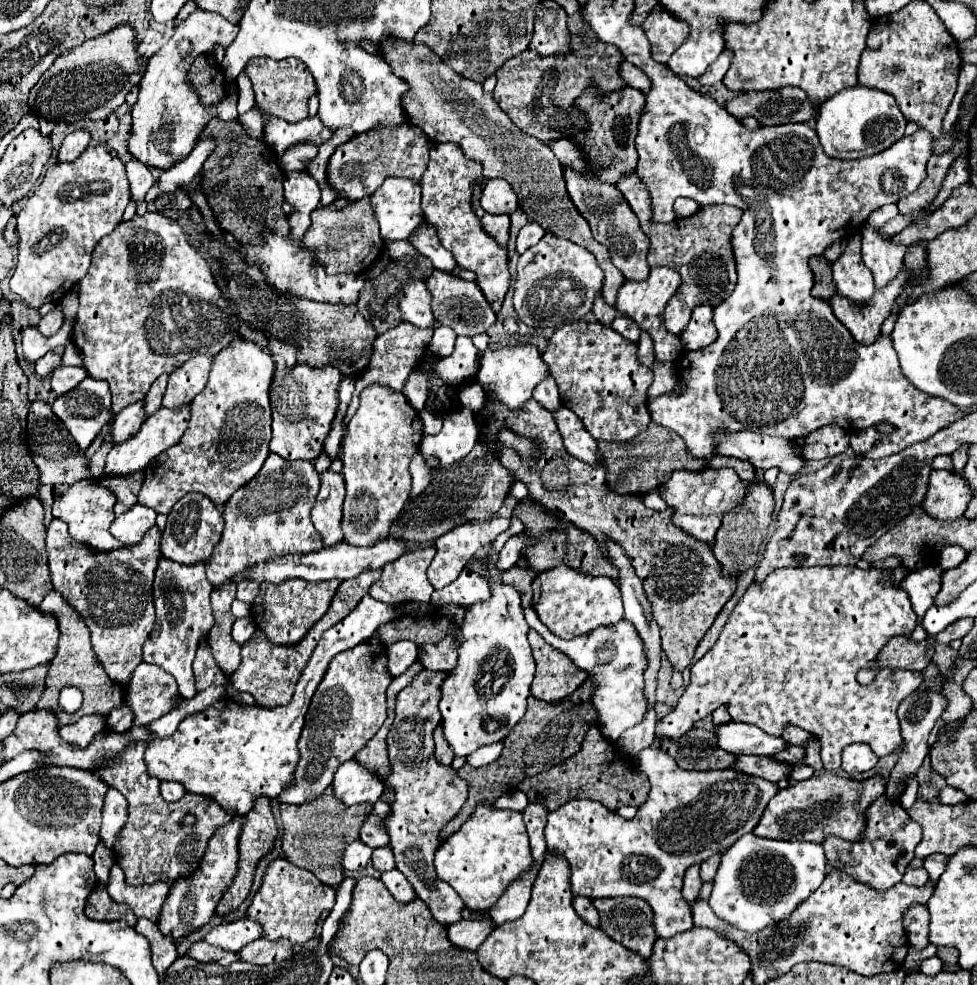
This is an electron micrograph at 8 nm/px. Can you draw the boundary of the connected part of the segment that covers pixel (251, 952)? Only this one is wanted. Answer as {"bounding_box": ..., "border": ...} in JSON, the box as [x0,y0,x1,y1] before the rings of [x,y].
{"bounding_box":[238,939,292,965],"border":[[[256,939],[238,951],[240,961],[254,965],[280,965],[282,961],[290,959],[290,953],[292,945],[286,945],[286,941],[272,943],[266,939]]]}

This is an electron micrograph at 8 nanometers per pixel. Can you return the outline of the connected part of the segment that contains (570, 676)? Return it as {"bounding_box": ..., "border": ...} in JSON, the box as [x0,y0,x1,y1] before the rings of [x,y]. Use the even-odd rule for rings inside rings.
{"bounding_box":[528,629,588,701],"border":[[[534,629],[528,631],[528,641],[536,661],[536,675],[532,681],[532,695],[542,701],[558,701],[560,697],[570,695],[586,677],[588,673],[578,669],[570,657],[562,651],[554,649]]]}

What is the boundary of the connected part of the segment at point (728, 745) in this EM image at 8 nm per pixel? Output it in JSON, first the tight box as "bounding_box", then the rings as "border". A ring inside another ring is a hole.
{"bounding_box":[714,723,786,757],"border":[[[724,723],[714,727],[718,747],[732,755],[764,755],[770,757],[786,747],[782,737],[772,737],[748,723]]]}

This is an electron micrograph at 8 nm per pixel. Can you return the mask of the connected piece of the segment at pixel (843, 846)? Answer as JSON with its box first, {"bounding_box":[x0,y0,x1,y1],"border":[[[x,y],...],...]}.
{"bounding_box":[824,797,922,891],"border":[[[878,797],[866,811],[866,837],[862,843],[852,845],[840,837],[826,837],[824,851],[826,859],[834,869],[848,873],[858,883],[866,883],[874,891],[886,891],[898,885],[904,877],[906,865],[914,859],[914,849],[922,839],[920,827],[910,819],[900,803],[890,803],[888,797]]]}

